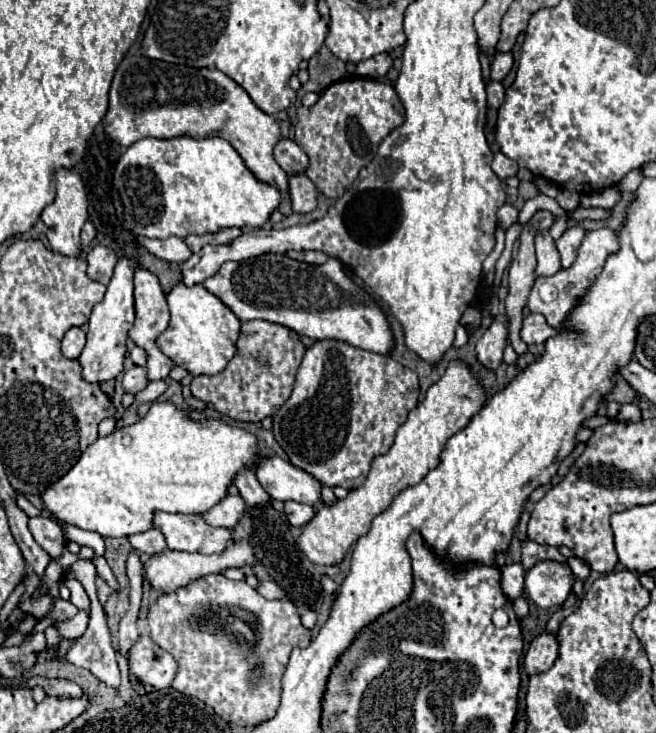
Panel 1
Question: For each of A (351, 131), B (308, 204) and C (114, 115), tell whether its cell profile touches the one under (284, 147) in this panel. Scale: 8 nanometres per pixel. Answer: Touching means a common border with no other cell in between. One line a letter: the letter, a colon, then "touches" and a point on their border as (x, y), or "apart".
A: touches (304, 152)
B: touches (296, 172)
C: touches (276, 160)

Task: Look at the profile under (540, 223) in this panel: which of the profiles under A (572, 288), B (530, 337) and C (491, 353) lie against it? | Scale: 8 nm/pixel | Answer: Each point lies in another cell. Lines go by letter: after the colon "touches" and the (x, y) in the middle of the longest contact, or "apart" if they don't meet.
A: touches (530, 290)
B: touches (520, 331)
C: touches (507, 326)

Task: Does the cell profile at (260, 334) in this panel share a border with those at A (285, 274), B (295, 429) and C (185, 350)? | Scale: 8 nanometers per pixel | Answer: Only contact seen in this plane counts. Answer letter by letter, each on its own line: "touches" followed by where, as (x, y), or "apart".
A: touches (274, 322)
B: touches (293, 383)
C: touches (228, 361)

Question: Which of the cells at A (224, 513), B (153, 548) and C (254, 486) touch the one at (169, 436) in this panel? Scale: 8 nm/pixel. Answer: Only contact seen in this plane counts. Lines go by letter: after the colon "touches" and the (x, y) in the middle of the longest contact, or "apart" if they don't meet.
A: touches (215, 504)
B: touches (140, 532)
C: touches (240, 471)

